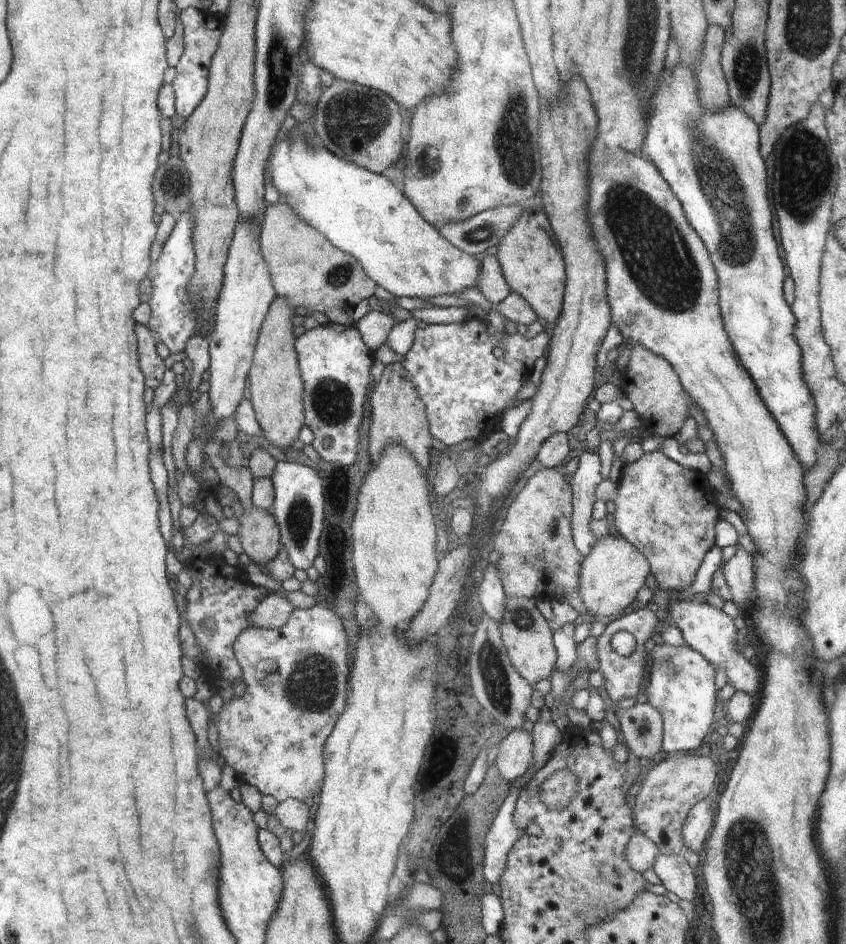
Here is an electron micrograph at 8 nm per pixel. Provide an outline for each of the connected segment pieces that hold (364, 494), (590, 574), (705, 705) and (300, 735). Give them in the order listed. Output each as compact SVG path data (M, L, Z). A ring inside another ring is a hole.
M392 443L382 454L378 463L372 464L366 471L357 494L357 503L353 516L353 569L359 596L362 597L376 613L380 629L383 632L400 630L402 624L410 622L424 606L430 596L431 584L437 574L436 570L436 532L434 518L430 512L430 494L428 479L423 465L400 443Z
M605 535L594 543L593 549L583 558L579 590L581 600L593 617L599 614L618 615L636 600L636 594L646 584L646 576L650 571L647 557L631 541L622 535Z
M663 641L655 642L652 651L652 666L649 668L649 677L647 687L644 688L647 702L656 710L661 712L663 720L663 741L662 748L669 752L676 750L697 750L702 744L704 736L708 734L710 726L712 726L712 718L716 712L716 682L714 682L714 670L716 666L702 656L700 652L690 648L688 645L674 647Z
M316 604L312 608L293 609L289 619L278 629L265 629L262 627L250 627L244 631L235 644L235 661L243 666L245 670L245 682L247 684L246 694L242 698L234 698L224 704L218 719L215 721L219 732L219 742L221 746L220 757L223 762L232 766L236 770L238 779L241 782L252 784L254 788L260 790L263 795L273 796L279 803L287 798L296 800L316 800L320 794L321 786L324 784L325 766L323 748L325 740L332 732L338 716L342 714L346 706L346 696L350 696L350 672L352 672L353 662L348 662L348 634L344 631L344 623L340 616L328 608L328 604Z

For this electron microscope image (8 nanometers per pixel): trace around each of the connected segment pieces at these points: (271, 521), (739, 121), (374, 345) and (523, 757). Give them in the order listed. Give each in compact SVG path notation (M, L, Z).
M253 506L239 521L238 535L251 562L266 566L276 558L282 546L282 533L275 517Z
M682 61L675 64L672 70L664 68L662 76L660 76L658 92L654 96L654 109L651 110L651 115L647 116L647 136L646 140L644 140L644 150L642 150L641 154L657 166L670 185L672 192L679 197L692 228L695 228L695 231L699 233L708 248L708 252L714 259L715 268L718 270L719 308L723 311L723 324L726 326L727 335L730 337L732 344L735 345L735 351L738 353L743 367L750 373L766 408L776 419L792 450L799 457L805 476L807 476L808 471L812 470L818 463L823 442L818 431L818 409L815 407L815 399L803 377L803 353L799 347L799 341L795 337L795 324L798 321L795 319L794 310L790 310L790 305L782 296L782 282L786 278L786 272L784 272L782 260L778 256L778 246L776 246L776 240L774 240L774 234L772 234L772 218L770 218L772 212L768 212L770 208L768 208L768 198L766 198L766 194L768 194L768 180L766 178L768 176L766 176L766 164L764 164L764 160L760 156L761 152L762 150L758 150L758 126L754 124L751 116L744 112L744 109L732 105L730 100L730 107L724 107L722 111L705 111L704 106L699 101L699 81L691 71L691 68L687 67Z
M370 310L356 322L356 328L372 355L376 355L378 348L386 342L391 328L396 323L392 315Z
M525 729L510 731L501 741L495 759L499 776L512 783L522 777L533 761L533 736Z

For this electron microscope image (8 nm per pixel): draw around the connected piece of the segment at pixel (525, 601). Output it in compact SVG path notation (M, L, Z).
M505 595L499 628L512 664L528 684L533 685L534 682L551 676L554 660L557 657L553 643L553 630L538 610L536 599Z

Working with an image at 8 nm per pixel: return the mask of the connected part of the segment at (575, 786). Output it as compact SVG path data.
M558 771L543 780L539 794L549 809L563 809L579 790L579 778L570 771Z

